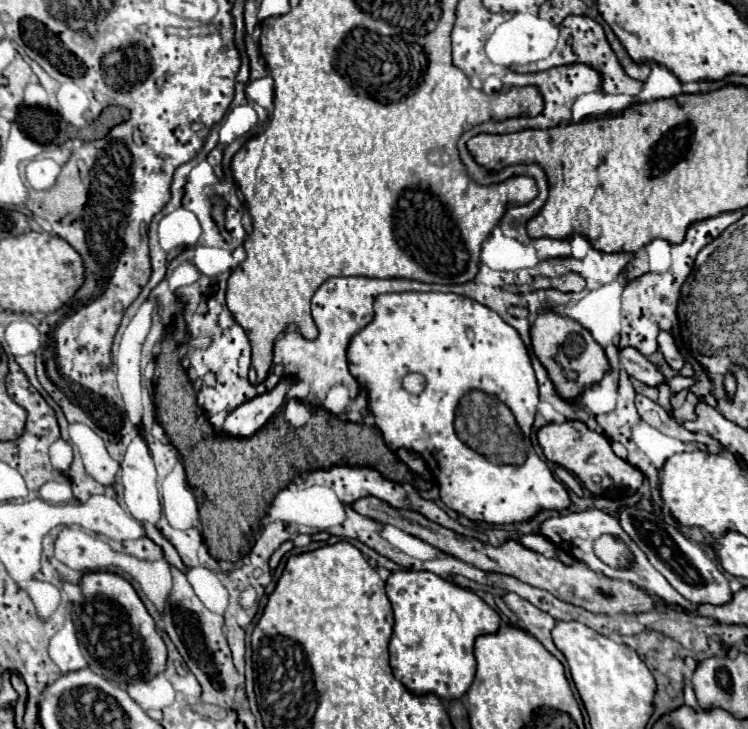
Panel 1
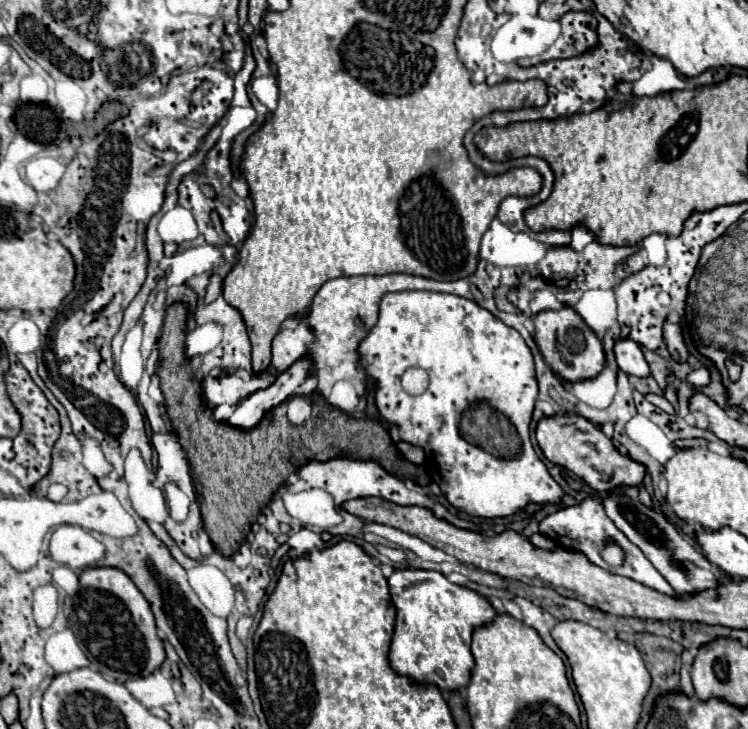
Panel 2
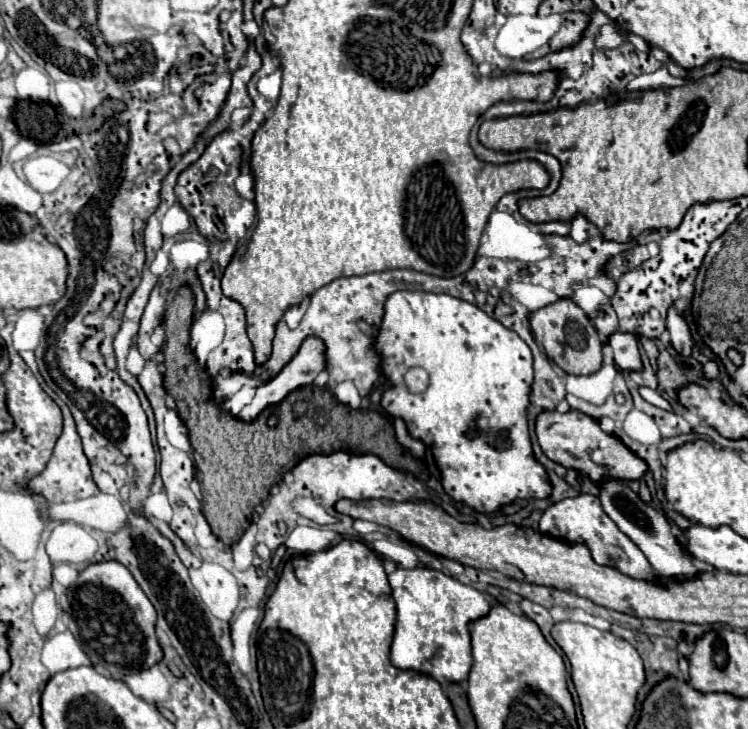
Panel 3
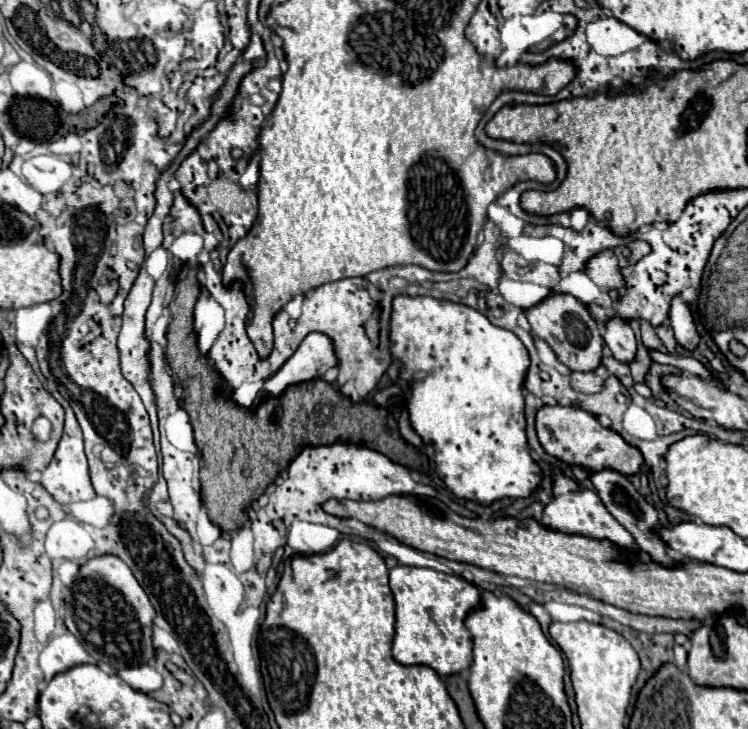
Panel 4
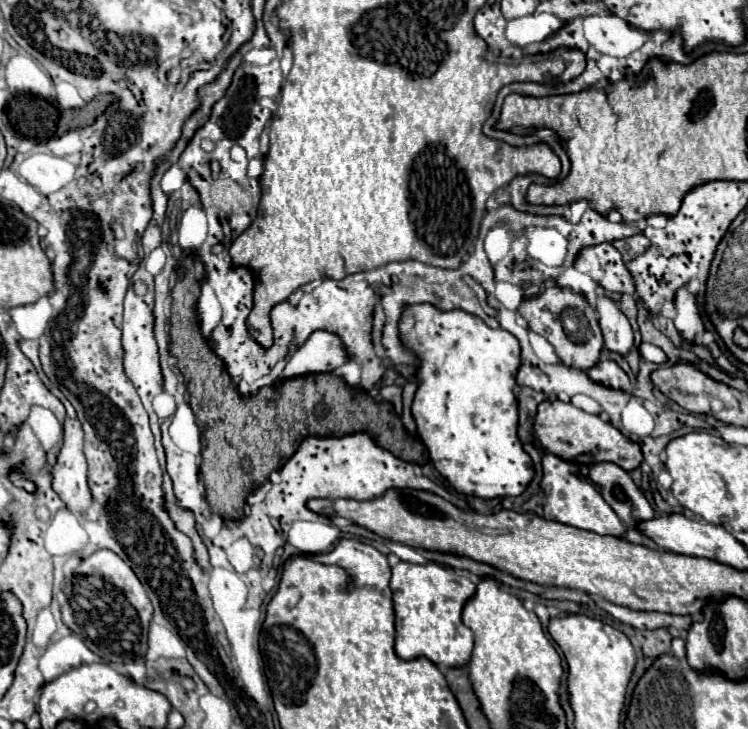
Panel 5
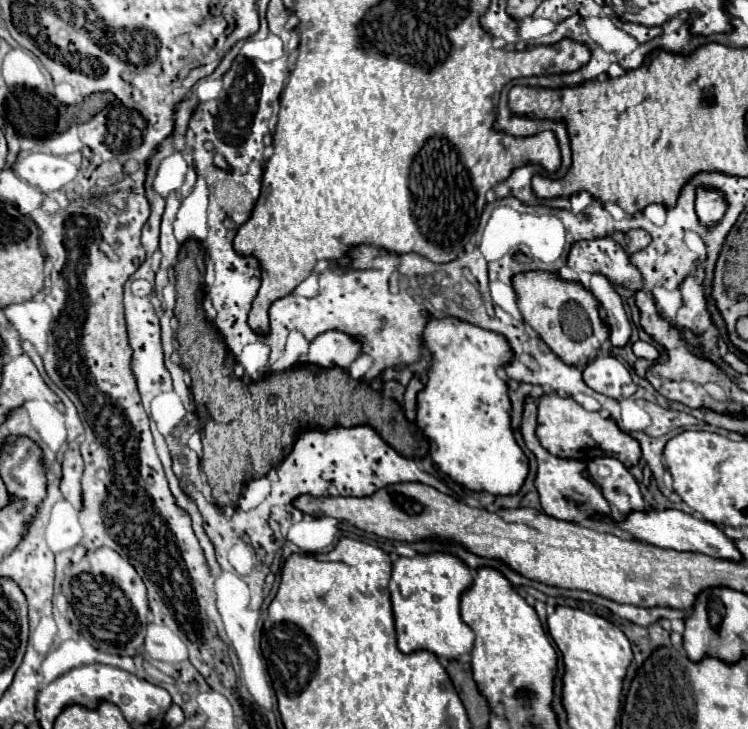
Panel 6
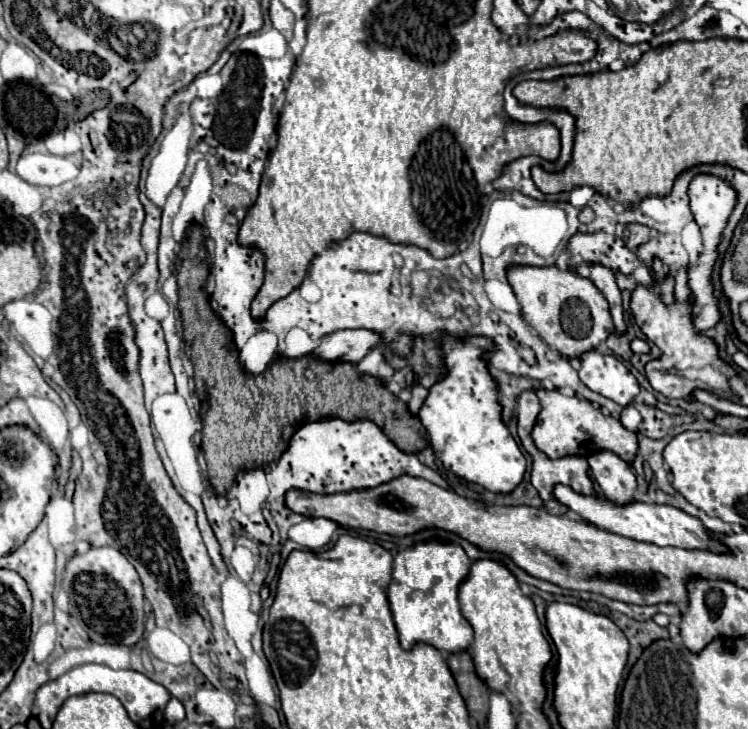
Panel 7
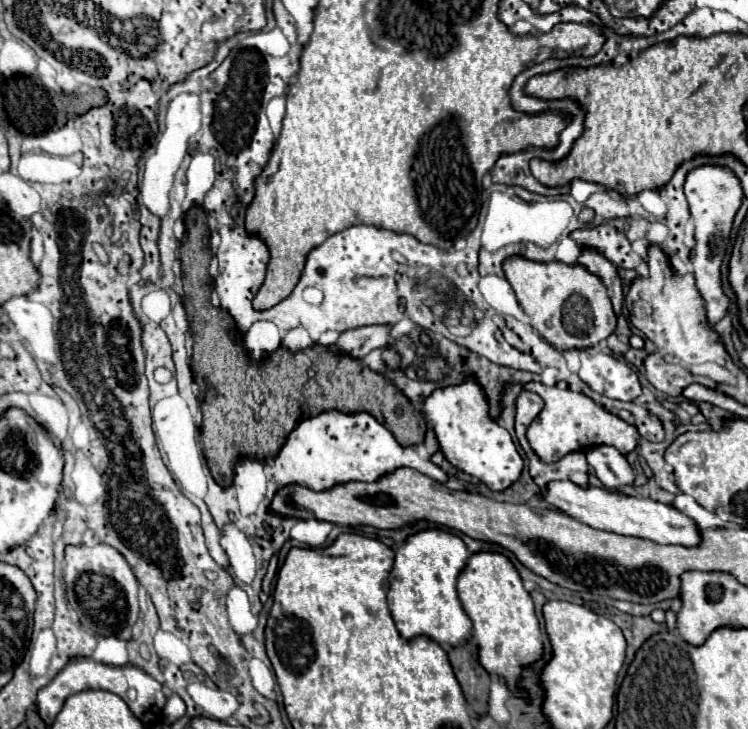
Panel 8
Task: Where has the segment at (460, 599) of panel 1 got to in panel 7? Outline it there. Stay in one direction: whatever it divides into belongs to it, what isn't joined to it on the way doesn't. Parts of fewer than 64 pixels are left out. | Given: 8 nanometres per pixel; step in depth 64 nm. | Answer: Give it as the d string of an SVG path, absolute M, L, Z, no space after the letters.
M426 540L394 556L388 602L402 648L410 650L416 642L432 644L438 650L462 652L472 642L472 626L462 616L458 586L470 570L470 558L458 542Z

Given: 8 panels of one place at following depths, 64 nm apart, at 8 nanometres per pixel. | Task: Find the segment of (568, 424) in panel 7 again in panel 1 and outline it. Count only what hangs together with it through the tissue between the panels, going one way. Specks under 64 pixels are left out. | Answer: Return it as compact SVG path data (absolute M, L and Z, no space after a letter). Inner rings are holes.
M566 420L562 424L552 422L552 424L542 426L538 430L538 442L542 446L542 452L544 452L546 460L550 460L550 462L566 468L568 472L572 472L596 496L612 496L616 492L632 494L642 486L644 474L636 466L618 458L604 434L598 434L598 432L590 430L580 420ZM594 476L600 476L602 480L594 482L592 480Z

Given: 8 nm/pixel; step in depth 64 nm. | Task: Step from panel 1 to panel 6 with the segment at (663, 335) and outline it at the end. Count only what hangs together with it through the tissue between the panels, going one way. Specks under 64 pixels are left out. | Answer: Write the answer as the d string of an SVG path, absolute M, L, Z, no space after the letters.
M688 276L688 280L682 282L682 294L684 304L678 310L676 322L694 334L704 334L712 326L712 316L708 312L708 300L702 282L698 282L696 276Z

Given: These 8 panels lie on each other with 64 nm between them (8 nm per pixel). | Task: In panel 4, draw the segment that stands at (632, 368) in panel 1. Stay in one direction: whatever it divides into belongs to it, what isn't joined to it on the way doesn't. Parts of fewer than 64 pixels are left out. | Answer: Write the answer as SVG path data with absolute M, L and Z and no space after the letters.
M612 316L604 324L604 342L612 350L614 358L620 362L632 362L636 354L636 338L626 320L620 320L620 316Z

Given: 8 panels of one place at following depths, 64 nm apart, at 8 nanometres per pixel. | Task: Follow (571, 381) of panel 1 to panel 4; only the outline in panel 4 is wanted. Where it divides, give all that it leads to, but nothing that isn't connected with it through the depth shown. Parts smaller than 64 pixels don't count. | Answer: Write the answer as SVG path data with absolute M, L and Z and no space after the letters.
M550 294L540 304L534 304L526 310L526 318L532 326L532 334L546 340L550 348L556 352L558 360L570 370L590 372L600 366L604 340L600 336L598 322L592 318L586 304L576 300L570 294Z

